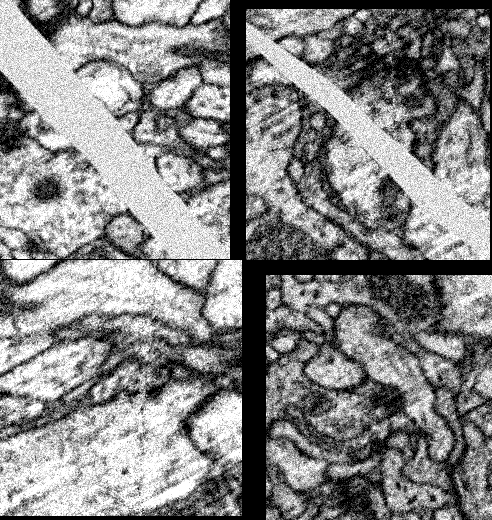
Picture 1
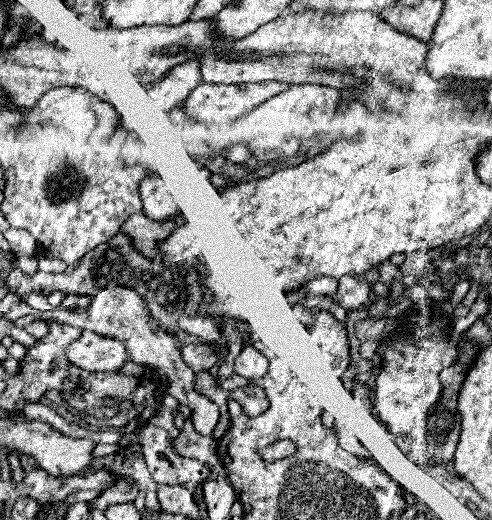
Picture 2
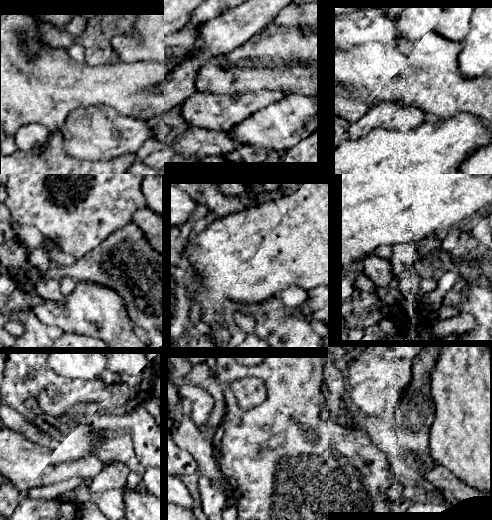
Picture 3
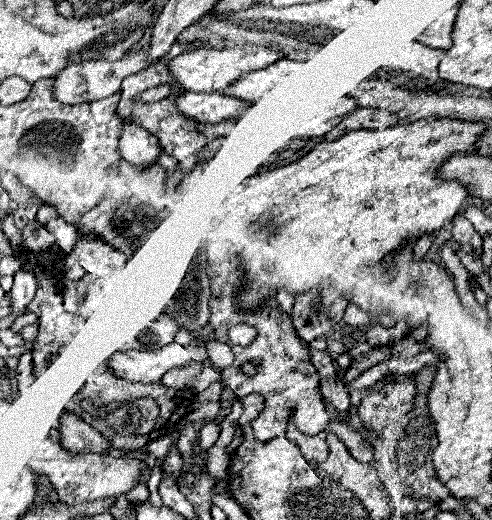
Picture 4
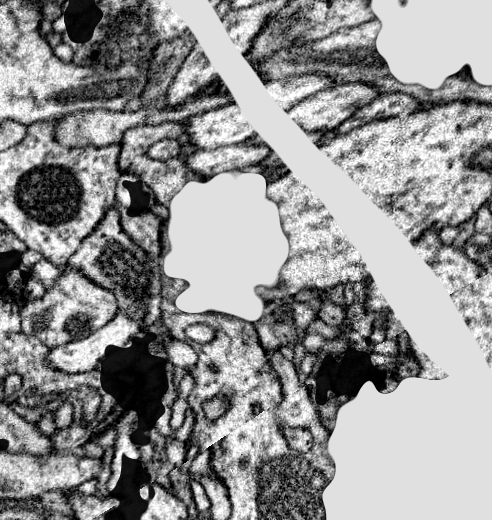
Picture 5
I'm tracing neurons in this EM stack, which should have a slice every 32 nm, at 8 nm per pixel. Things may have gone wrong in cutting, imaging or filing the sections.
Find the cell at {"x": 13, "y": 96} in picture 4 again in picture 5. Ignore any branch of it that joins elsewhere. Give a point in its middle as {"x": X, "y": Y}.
{"x": 11, "y": 131}

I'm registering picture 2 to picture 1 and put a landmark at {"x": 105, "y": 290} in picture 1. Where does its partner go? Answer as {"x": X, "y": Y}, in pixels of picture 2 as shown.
{"x": 326, "y": 41}

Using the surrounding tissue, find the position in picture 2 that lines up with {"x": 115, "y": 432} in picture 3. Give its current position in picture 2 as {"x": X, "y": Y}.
{"x": 124, "y": 446}

